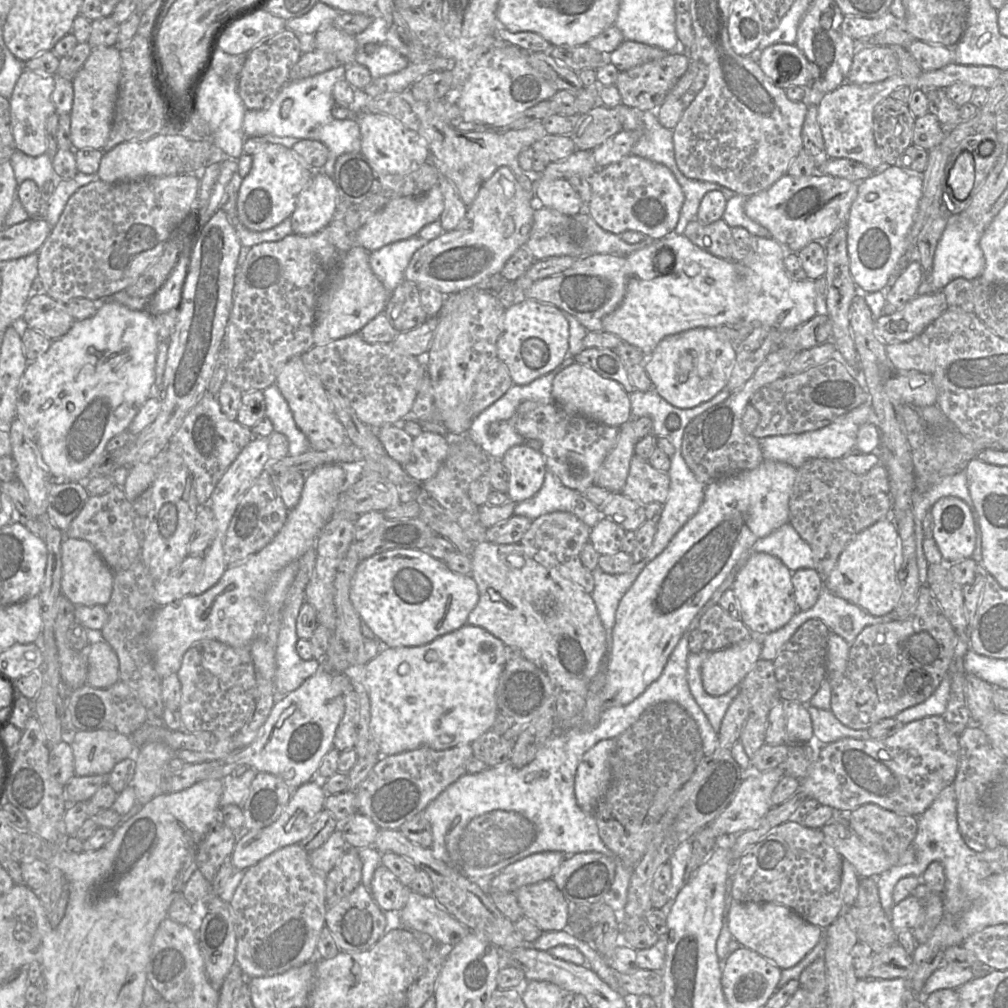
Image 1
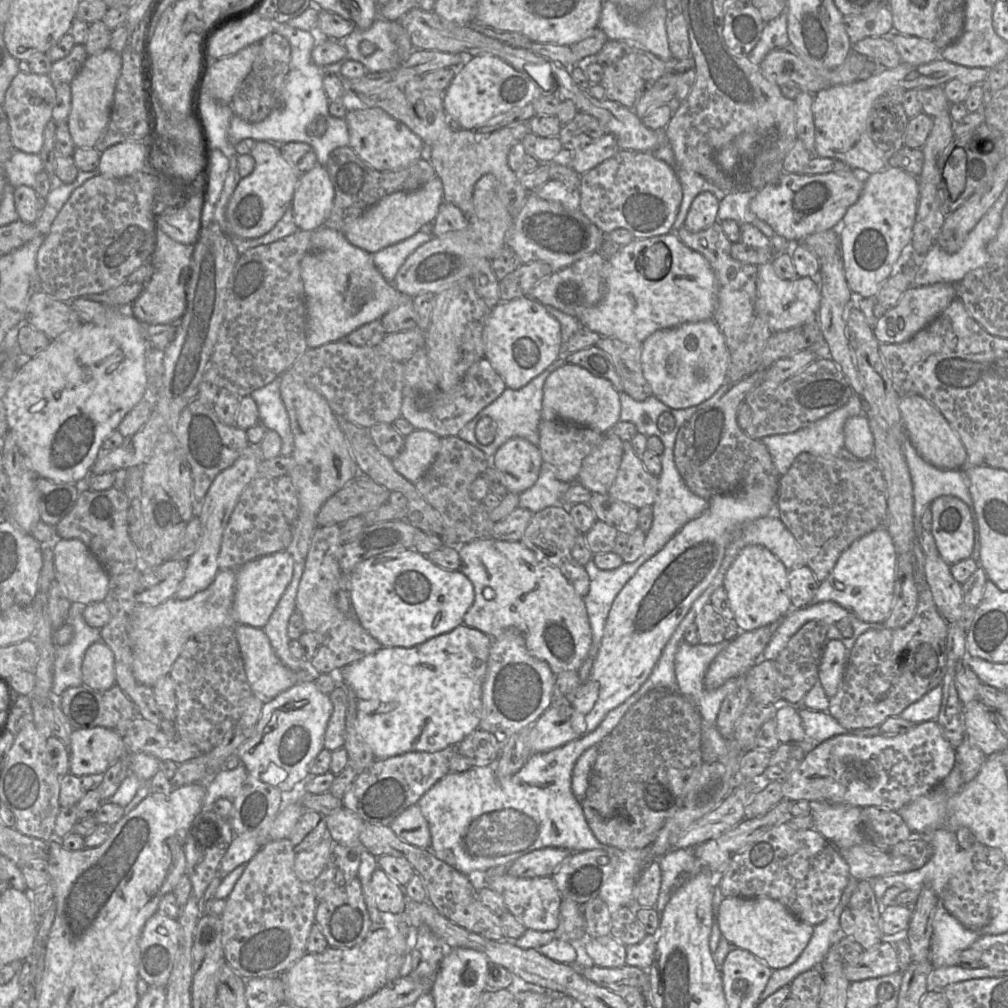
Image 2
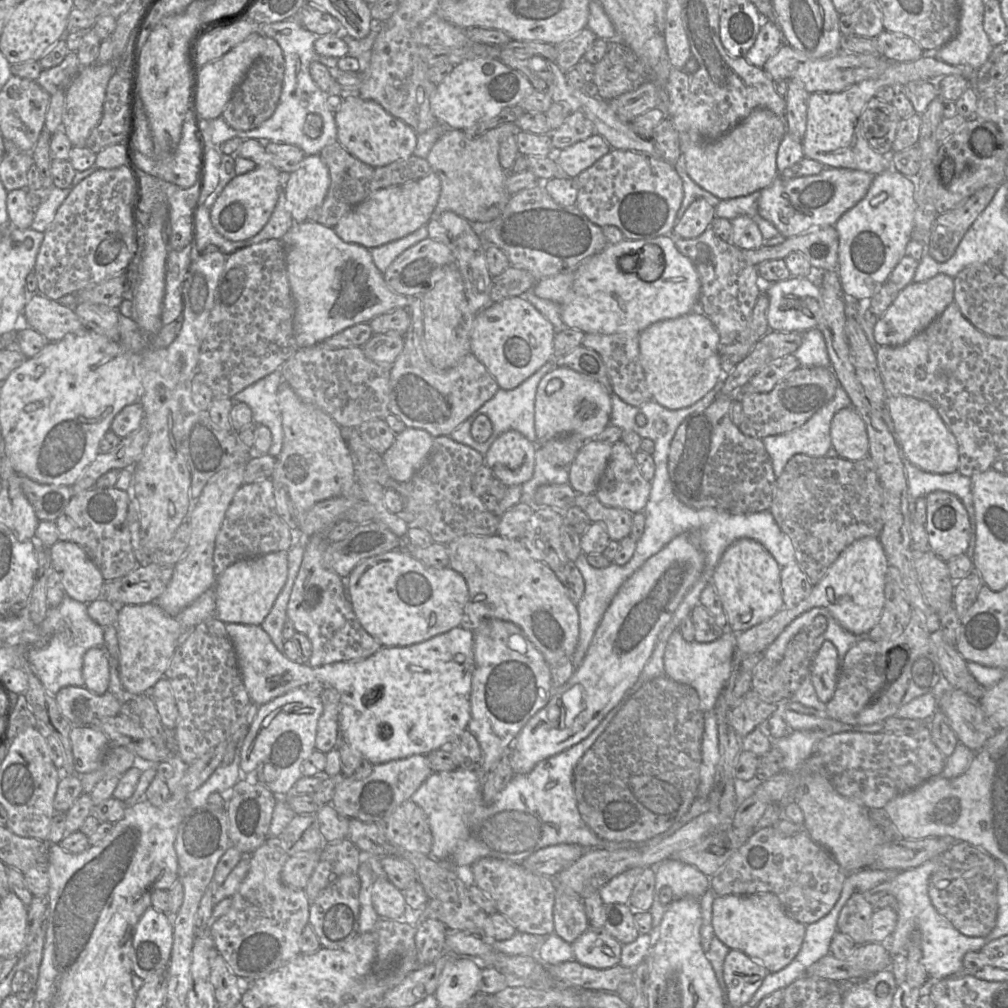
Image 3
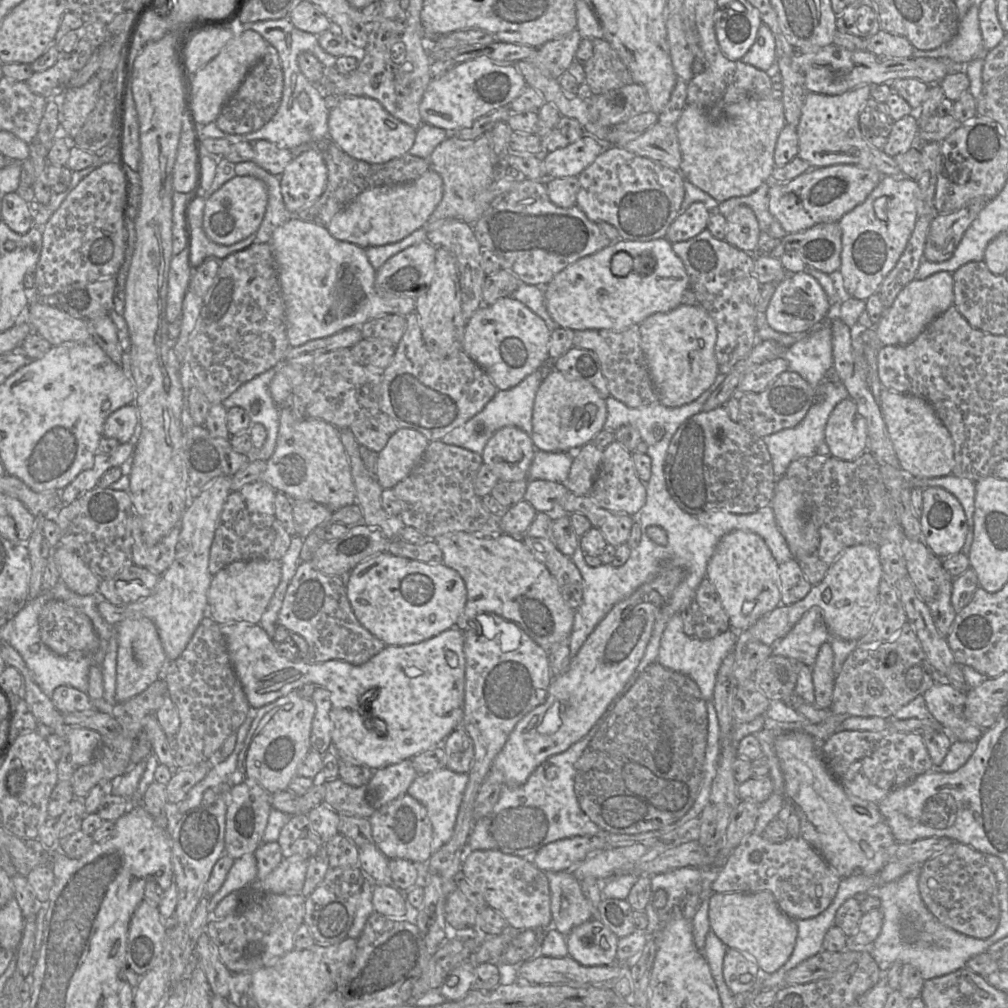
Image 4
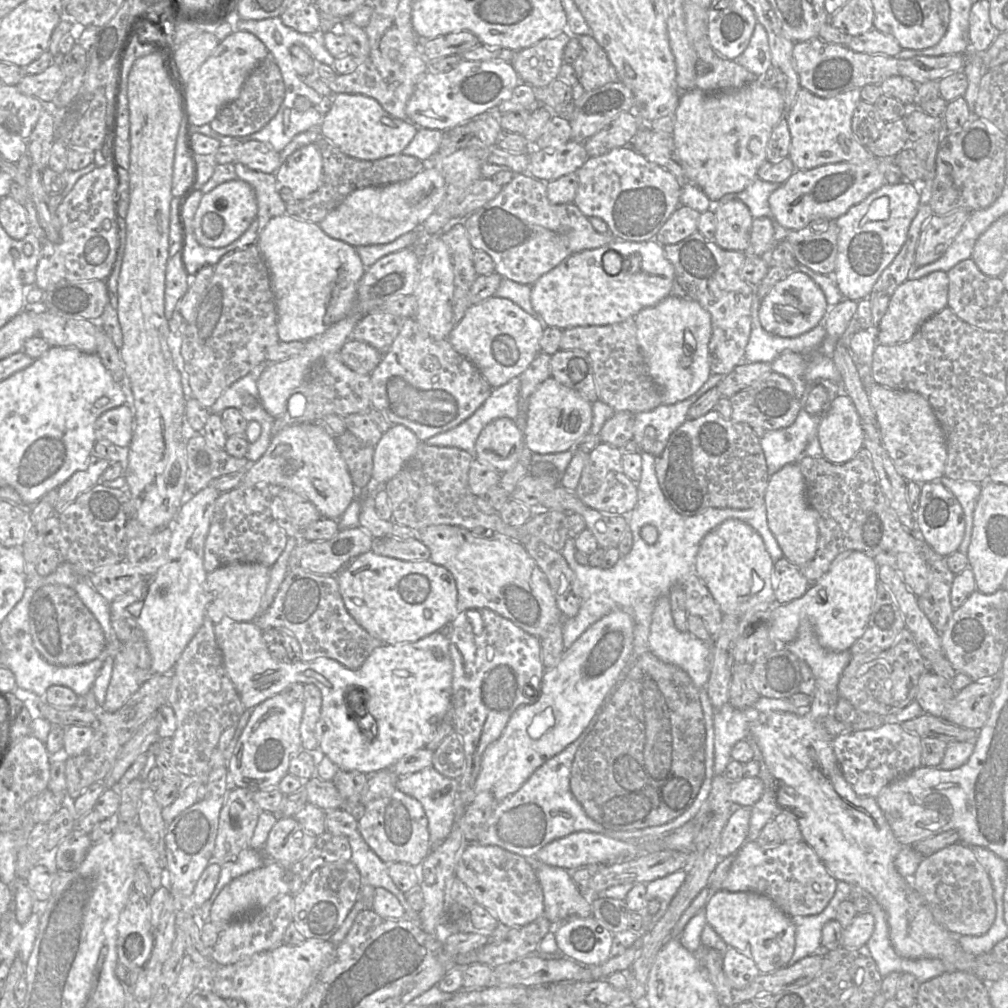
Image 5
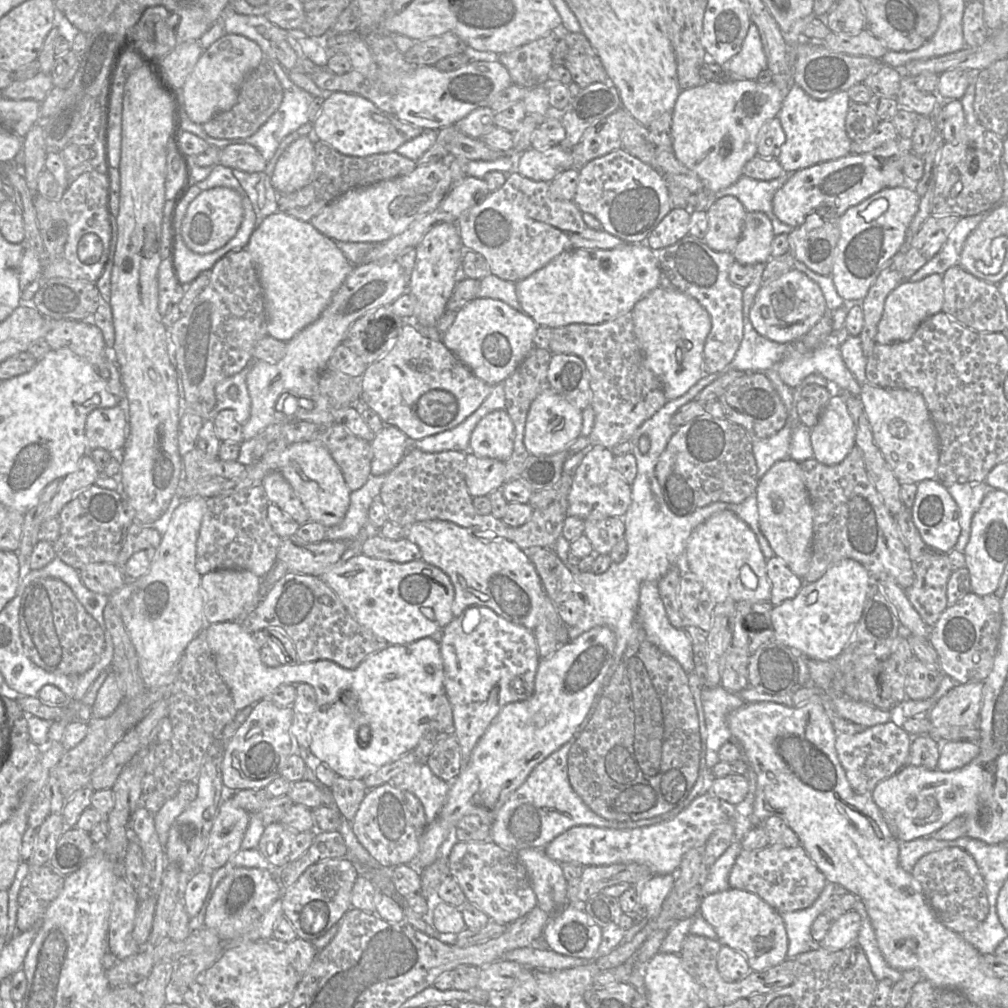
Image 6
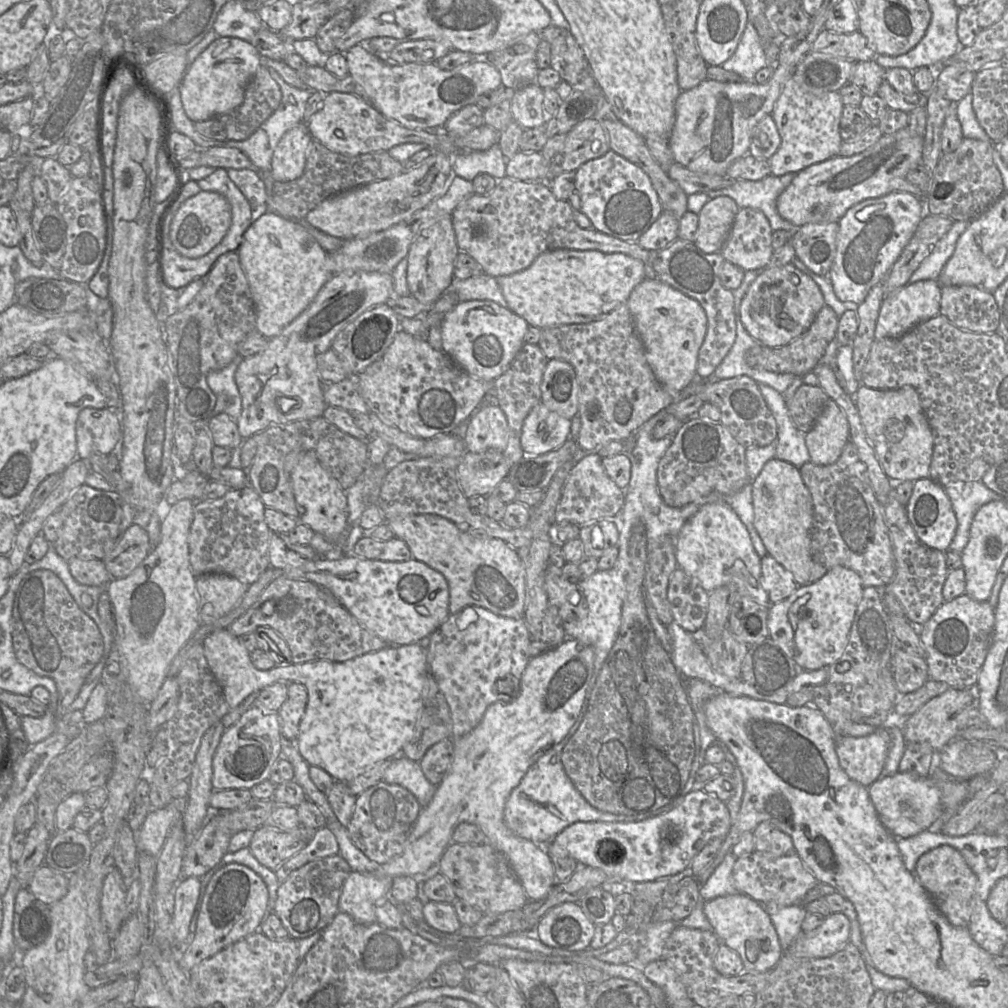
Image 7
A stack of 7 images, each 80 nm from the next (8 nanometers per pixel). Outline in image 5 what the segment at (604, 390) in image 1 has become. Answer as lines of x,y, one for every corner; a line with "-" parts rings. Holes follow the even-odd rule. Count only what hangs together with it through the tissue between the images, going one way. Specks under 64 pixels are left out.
551,376
546,379
530,398
524,428
525,445
536,454
568,451
582,436
589,433
592,423
592,403
576,390
557,382

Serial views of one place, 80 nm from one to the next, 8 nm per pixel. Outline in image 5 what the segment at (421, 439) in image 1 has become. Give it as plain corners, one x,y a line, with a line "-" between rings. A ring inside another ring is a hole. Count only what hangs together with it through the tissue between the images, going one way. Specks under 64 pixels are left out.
392,425
374,446
372,478
381,484
392,479
412,457
419,443
409,428

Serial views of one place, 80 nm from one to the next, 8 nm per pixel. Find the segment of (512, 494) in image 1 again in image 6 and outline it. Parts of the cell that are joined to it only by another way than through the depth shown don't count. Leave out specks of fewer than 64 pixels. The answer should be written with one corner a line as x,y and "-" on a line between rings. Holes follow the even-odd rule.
505,409
486,414
475,426
469,450
478,457
506,462
513,451
514,424

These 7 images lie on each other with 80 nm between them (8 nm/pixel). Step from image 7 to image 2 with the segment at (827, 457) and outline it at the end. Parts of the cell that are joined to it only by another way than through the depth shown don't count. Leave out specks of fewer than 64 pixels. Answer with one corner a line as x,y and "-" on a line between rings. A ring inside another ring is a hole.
864,414
850,417
844,425
844,448
854,458
873,457
874,437
867,417

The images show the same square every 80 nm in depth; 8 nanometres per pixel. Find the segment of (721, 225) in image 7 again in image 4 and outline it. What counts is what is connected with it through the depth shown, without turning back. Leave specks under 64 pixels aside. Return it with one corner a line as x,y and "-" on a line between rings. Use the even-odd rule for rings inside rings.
747,206
736,207
726,221
725,241
744,252
757,255
760,243
771,238
761,232
755,214

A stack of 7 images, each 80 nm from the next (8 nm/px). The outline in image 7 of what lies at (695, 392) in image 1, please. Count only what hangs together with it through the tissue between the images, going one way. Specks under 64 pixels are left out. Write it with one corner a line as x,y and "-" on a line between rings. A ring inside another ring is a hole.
648,277
634,287
627,305
656,378
669,392
681,392
697,377
698,352
707,331
705,310
694,298
658,278

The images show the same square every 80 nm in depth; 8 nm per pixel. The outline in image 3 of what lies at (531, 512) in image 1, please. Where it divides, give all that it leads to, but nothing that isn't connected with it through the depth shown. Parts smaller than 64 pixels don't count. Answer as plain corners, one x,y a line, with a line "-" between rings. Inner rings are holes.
537,445
533,476
522,484
520,502
528,504
535,509
537,506
534,503
534,494
540,485
567,484
568,480
569,467
556,466
548,462
541,448

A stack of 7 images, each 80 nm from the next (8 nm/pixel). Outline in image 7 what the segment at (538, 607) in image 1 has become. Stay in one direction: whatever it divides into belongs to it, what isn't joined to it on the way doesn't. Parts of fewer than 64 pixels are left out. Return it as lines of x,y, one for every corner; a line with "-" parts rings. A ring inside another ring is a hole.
415,514
398,519
385,520
388,526
394,533
395,537
402,539
409,547
414,559
424,562
433,569
439,571
444,575
449,586
449,611
451,614
457,613
466,606
479,606
492,611
497,615
501,615
508,618
520,619
524,616
525,610
525,597
526,597
526,582
525,582
525,568
520,557
517,554
516,549
508,545
506,542
499,538
493,538
488,536
483,530
469,529
468,531
462,531
452,521
436,515
436,514

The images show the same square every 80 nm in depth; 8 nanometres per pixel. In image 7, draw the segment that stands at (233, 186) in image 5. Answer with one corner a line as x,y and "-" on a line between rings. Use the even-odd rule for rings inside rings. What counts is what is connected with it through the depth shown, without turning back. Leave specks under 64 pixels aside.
200,191
182,203
170,225
170,239
176,250
188,258
209,253
226,235
232,219
231,205
220,193

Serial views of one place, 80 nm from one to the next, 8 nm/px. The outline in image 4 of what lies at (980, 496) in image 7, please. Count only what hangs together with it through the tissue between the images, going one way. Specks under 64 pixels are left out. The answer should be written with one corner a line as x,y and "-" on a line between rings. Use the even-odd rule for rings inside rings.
952,474
936,478
916,478
909,477
908,475
907,477
910,488
940,487
949,491
959,500
964,509
968,524
966,540
961,552
968,556
974,535
975,482
966,478
956,477

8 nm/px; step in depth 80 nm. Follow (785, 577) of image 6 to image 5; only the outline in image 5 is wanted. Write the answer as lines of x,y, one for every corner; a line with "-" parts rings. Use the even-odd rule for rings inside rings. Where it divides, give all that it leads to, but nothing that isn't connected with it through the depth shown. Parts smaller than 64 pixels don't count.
784,557
774,563
773,580
776,604
781,605
801,598
810,587
801,569

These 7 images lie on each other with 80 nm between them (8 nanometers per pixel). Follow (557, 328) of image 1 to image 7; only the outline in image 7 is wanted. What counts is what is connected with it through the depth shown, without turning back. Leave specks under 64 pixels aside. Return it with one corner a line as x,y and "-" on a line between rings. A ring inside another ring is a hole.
492,300
462,301
441,321
442,351
471,376
494,381
525,343
528,327
524,318

